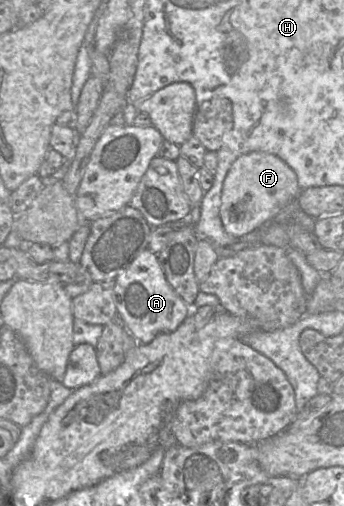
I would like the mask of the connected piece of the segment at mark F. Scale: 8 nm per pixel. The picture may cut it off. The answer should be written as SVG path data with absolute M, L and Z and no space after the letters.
M254 151L238 157L223 183L220 217L225 231L237 238L259 230L286 206L295 203L301 188L295 171L277 155Z

